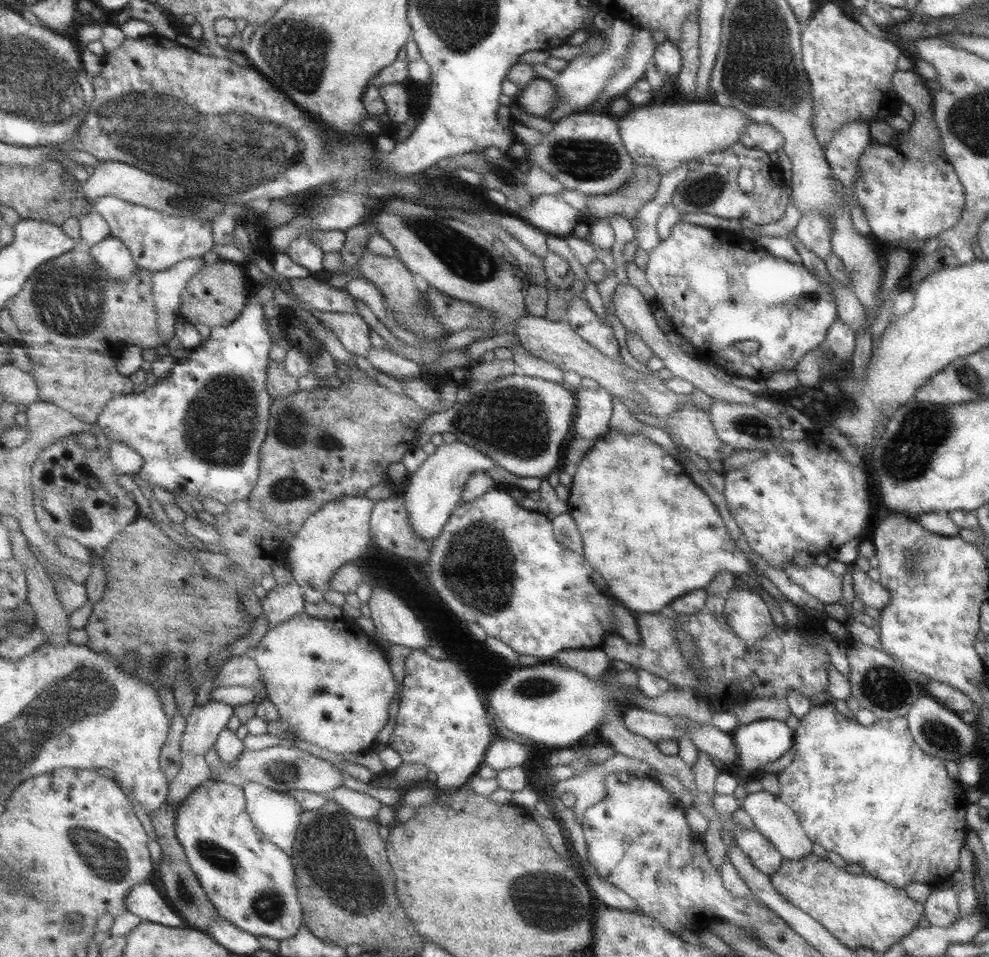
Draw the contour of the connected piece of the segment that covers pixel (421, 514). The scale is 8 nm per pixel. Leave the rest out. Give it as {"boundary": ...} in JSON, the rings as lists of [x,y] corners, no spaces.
{"boundary":[[[444,442],[438,452],[429,455],[424,464],[411,475],[405,493],[411,519],[423,539],[436,540],[445,531],[452,515],[463,502],[467,484],[475,472],[494,469],[495,462],[485,452],[479,451],[467,442]]]}

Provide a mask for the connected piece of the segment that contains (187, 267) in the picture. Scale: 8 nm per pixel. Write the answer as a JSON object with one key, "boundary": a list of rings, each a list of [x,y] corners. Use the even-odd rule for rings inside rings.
{"boundary":[[[205,257],[189,258],[180,262],[176,267],[154,273],[155,295],[165,346],[177,335],[177,324],[180,321],[183,296],[189,287],[188,283],[204,269],[206,264]]]}

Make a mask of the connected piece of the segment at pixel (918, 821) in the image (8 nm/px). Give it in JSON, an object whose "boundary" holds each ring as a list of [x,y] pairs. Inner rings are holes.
{"boundary":[[[833,701],[820,705],[812,704],[809,712],[800,719],[799,726],[795,730],[794,746],[796,746],[796,753],[792,762],[777,775],[782,789],[779,798],[794,810],[795,815],[800,819],[802,828],[812,842],[818,842],[828,852],[836,852],[848,863],[859,864],[864,872],[898,889],[905,889],[906,885],[911,882],[920,882],[930,886],[938,886],[943,882],[949,883],[952,873],[959,870],[960,850],[964,846],[964,836],[970,830],[966,820],[966,811],[971,802],[963,789],[962,782],[948,776],[947,768],[944,766],[945,760],[926,754],[916,745],[904,716],[896,716],[892,719],[876,718],[872,725],[864,726],[857,720],[850,721],[844,717]]]}

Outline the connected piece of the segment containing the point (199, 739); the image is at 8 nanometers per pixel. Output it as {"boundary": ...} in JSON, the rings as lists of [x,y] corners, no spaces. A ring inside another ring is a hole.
{"boundary":[[[210,701],[204,706],[197,706],[189,718],[189,727],[184,735],[183,753],[206,755],[212,748],[216,748],[230,718],[234,716],[234,710],[234,705],[220,701]]]}

